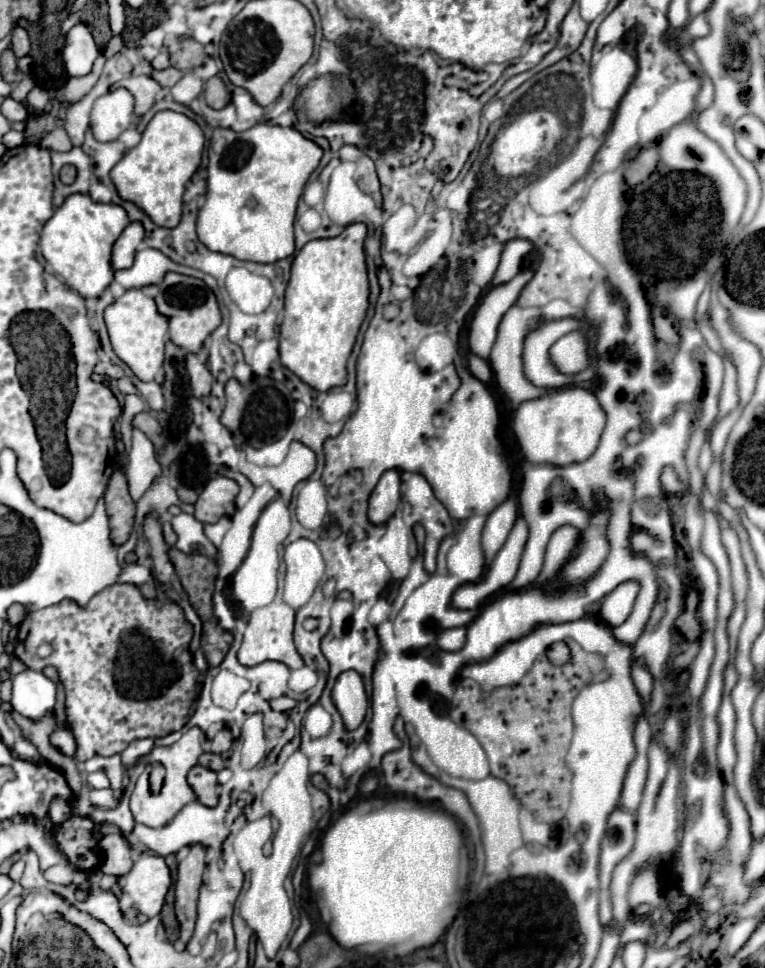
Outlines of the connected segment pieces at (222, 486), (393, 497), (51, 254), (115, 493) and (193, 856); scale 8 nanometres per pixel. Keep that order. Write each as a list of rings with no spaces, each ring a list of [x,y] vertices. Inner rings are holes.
[[[214,472],[210,475],[210,482],[206,484],[204,492],[200,494],[196,506],[196,520],[200,520],[202,524],[214,524],[218,522],[228,506],[234,502],[236,494],[238,494],[238,484],[226,476],[220,476]],[[218,477],[218,478],[216,478]]]
[[[386,470],[370,496],[368,518],[374,524],[384,524],[400,504],[400,472]]]
[[[72,194],[66,198],[66,202],[54,212],[54,216],[46,222],[42,236],[40,236],[40,252],[50,264],[50,268],[66,280],[66,284],[76,290],[84,298],[98,298],[114,280],[114,270],[110,264],[112,258],[112,246],[122,234],[122,230],[130,224],[126,210],[118,204],[102,204],[94,202],[88,194]]]
[[[116,470],[108,482],[108,488],[104,492],[108,518],[110,518],[110,530],[112,530],[112,542],[126,542],[132,528],[134,528],[134,500],[128,494],[128,480],[124,472]]]
[[[202,844],[190,846],[190,854],[178,864],[178,880],[176,880],[176,916],[180,920],[180,940],[182,936],[188,936],[186,940],[192,938],[198,890],[202,884],[204,868],[206,868],[204,846]]]

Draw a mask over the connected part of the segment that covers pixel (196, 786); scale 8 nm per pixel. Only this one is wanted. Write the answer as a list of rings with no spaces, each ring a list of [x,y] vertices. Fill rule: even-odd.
[[[196,764],[190,772],[188,772],[188,784],[192,786],[192,790],[196,792],[196,798],[204,804],[204,806],[216,806],[218,804],[218,780],[216,780],[216,772]]]

